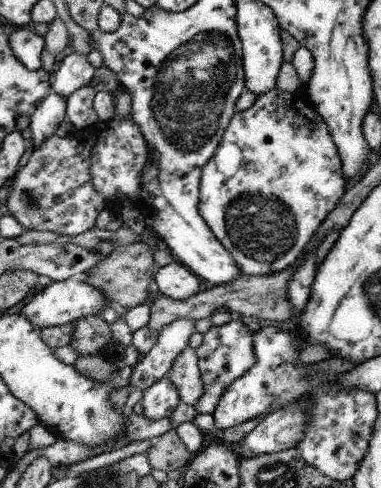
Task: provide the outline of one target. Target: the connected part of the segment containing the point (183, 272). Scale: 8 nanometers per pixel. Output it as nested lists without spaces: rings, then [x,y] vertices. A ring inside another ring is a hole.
[[[172,261],[156,269],[154,292],[175,300],[184,300],[200,292],[204,287],[202,279],[190,271],[183,262]]]

